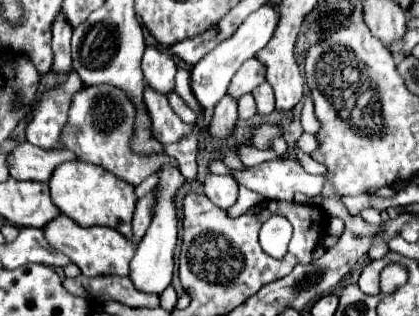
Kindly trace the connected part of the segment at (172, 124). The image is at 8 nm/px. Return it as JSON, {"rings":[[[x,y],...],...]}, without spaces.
{"rings":[[[145,87],[145,105],[149,109],[151,121],[153,121],[153,135],[157,141],[161,141],[163,145],[169,143],[179,143],[183,137],[187,137],[193,127],[183,123],[171,109],[171,105],[167,103],[167,97],[161,93],[155,93],[153,89]]]}

